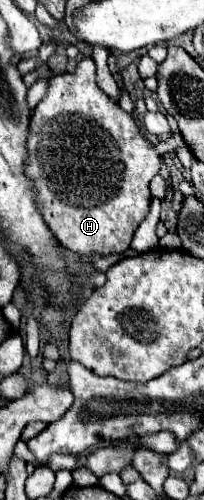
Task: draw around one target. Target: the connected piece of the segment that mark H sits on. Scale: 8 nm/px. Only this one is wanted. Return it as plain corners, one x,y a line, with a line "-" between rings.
90,57
82,59
76,65
74,73
60,73
54,75
50,79
50,87
46,97
36,105
34,113
32,113
32,121
30,121
30,135
28,135
28,153
30,153
30,163
26,167
26,175
34,181
34,187
38,189
38,199
42,199
42,215
44,221
48,223
48,227
54,231
54,237
60,241
60,245
64,245
66,249
78,253
78,255
92,255
92,253
100,253
100,255
110,255
110,253
124,253
130,247
130,241
134,237
134,231
138,229
138,225
144,221
144,217
150,211
150,181
152,177
160,171
160,157
163,153
174,152
179,146
185,145
182,136
172,135
167,141
159,142
157,145
152,145
140,131
140,127
136,125
134,115
126,113
116,101
112,101
106,93
100,91
100,87
96,85
96,65

